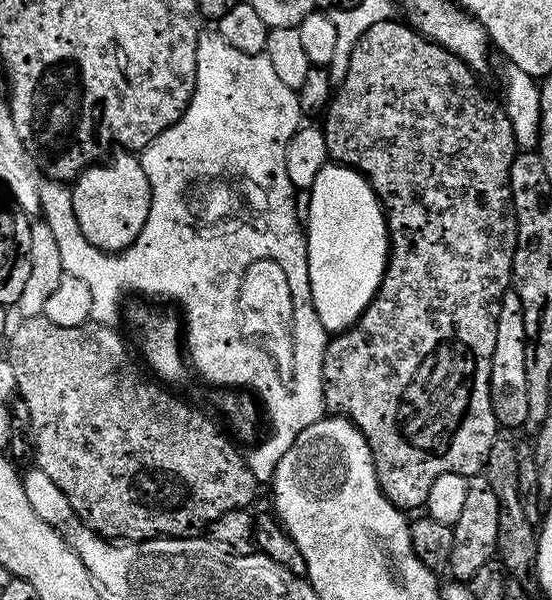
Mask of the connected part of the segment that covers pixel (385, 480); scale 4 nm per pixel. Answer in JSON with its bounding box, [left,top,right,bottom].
[319,19,519,511]

